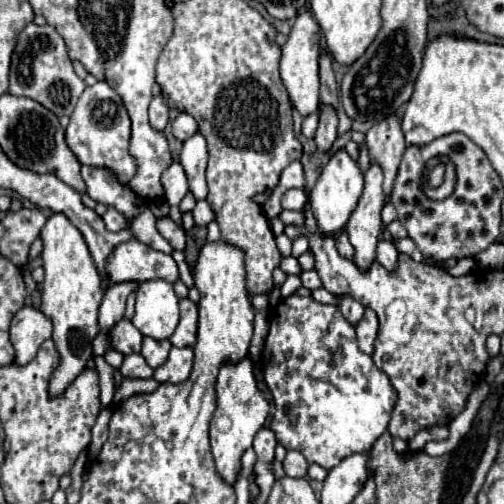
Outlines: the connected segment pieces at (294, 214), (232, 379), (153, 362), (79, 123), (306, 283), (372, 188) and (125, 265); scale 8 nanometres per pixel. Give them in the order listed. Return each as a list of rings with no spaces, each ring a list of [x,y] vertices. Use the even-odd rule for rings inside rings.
[[[283,209],[279,213],[279,219],[287,225],[287,223],[295,223],[295,225],[301,225],[303,227],[303,215],[301,211],[289,211],[289,209]]]
[[[249,357],[241,359],[235,365],[223,365],[219,369],[217,377],[217,409],[211,421],[209,437],[211,437],[211,451],[215,457],[215,465],[219,475],[229,481],[231,485],[237,479],[237,471],[241,467],[239,459],[245,449],[251,447],[255,433],[265,425],[269,417],[269,399],[265,393],[257,387],[257,381],[253,377],[253,363]]]
[[[145,337],[143,339],[143,351],[141,351],[141,355],[145,357],[145,361],[147,361],[147,365],[151,369],[157,369],[157,367],[161,367],[167,361],[169,349],[171,349],[171,341],[169,339],[157,341],[157,339]]]
[[[97,81],[93,87],[85,87],[83,95],[79,97],[75,111],[71,113],[71,123],[65,135],[69,147],[83,165],[107,167],[125,185],[135,173],[133,157],[129,157],[127,151],[129,133],[131,133],[131,121],[121,97],[105,81]]]
[[[311,269],[311,271],[301,271],[301,281],[303,281],[303,287],[307,287],[307,289],[321,289],[323,287],[323,283],[321,283],[321,277],[317,275],[317,271],[315,269]]]
[[[371,161],[369,169],[365,171],[363,195],[347,221],[349,241],[355,247],[353,261],[361,269],[367,269],[375,261],[375,247],[383,231],[381,211],[385,203],[387,197],[383,193],[383,171],[375,161]]]
[[[127,241],[119,245],[109,257],[107,273],[113,283],[143,283],[151,279],[175,283],[179,279],[179,269],[171,255],[155,251],[139,241]]]

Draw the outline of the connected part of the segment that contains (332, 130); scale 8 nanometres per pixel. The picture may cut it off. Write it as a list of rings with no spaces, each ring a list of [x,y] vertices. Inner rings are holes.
[[[333,105],[319,107],[319,127],[315,133],[315,143],[321,151],[329,151],[337,137],[337,113]]]

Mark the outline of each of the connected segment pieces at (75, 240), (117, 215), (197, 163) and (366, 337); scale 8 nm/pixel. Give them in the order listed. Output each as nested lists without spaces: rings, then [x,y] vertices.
[[[53,213],[41,229],[41,239],[41,259],[45,269],[41,311],[53,321],[53,341],[61,355],[61,363],[53,375],[53,381],[49,383],[49,393],[57,395],[63,393],[65,385],[69,385],[69,381],[73,381],[73,377],[77,377],[77,373],[81,373],[81,369],[85,369],[87,361],[93,357],[91,341],[99,333],[97,313],[105,293],[85,239],[81,237],[81,231],[67,219],[67,215]]]
[[[111,207],[111,209],[103,215],[103,221],[105,221],[105,227],[107,227],[109,231],[121,231],[129,219],[127,219],[121,211],[117,211],[117,209]]]
[[[195,133],[189,141],[183,143],[183,151],[179,157],[187,179],[189,179],[189,191],[193,197],[205,199],[207,197],[207,183],[205,183],[205,167],[207,167],[207,145],[201,133]]]
[[[365,309],[365,317],[359,321],[357,325],[357,341],[359,341],[359,349],[367,355],[373,353],[373,345],[377,339],[377,315],[371,309]]]

